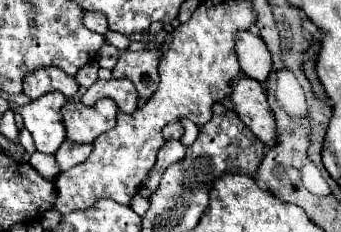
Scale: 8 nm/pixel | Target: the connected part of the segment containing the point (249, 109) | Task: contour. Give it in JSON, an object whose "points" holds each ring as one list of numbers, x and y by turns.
{"points":[[240,75,232,83,230,91,232,111,242,119,242,123,264,143,274,143,276,125,272,111,266,103,264,87,256,79]]}

